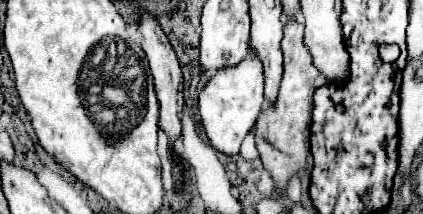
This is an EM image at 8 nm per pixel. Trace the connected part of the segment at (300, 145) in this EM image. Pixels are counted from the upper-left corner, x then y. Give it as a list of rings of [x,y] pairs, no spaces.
[[[283,17],[285,37],[283,37],[283,57],[285,71],[281,81],[281,91],[275,105],[265,105],[255,127],[255,145],[261,161],[275,181],[275,191],[285,193],[289,179],[307,167],[307,127],[311,123],[313,109],[313,83],[319,77],[309,51],[303,45],[303,25]]]

